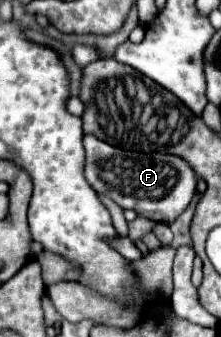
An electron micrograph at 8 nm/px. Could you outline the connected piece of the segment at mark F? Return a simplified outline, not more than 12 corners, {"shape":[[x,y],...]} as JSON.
{"shape":[[83,139],[89,185],[175,221],[197,191],[185,159]]}

